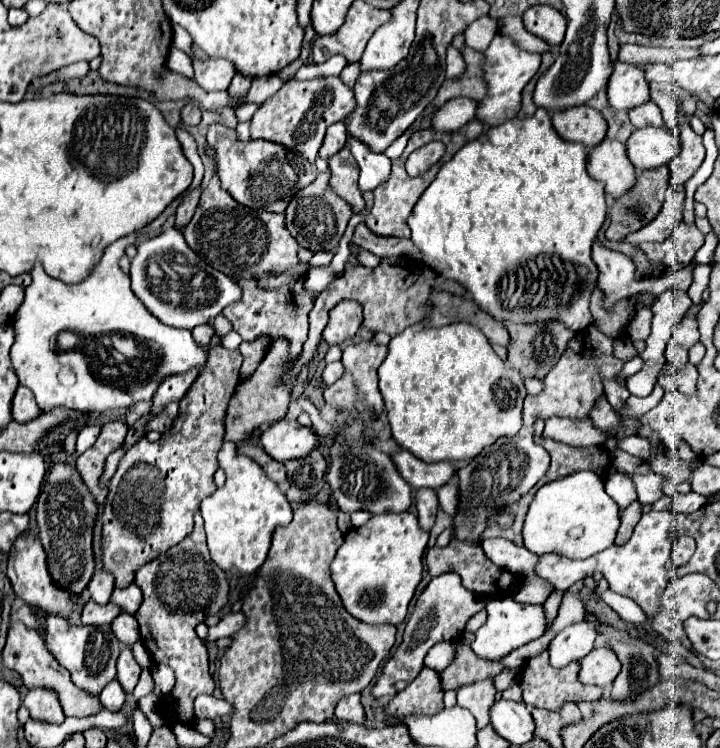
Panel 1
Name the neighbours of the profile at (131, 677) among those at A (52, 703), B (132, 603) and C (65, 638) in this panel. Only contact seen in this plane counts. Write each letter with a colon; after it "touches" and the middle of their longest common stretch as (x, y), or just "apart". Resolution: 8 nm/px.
A: apart
B: apart
C: touches (116, 662)

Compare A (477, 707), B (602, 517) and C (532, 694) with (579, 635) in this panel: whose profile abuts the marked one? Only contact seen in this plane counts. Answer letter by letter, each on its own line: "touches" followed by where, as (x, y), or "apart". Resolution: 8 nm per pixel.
A: apart
B: apart
C: touches (559, 667)

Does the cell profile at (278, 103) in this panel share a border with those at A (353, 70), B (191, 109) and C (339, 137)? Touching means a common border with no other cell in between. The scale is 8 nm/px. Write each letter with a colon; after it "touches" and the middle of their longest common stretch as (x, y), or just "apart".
A: touches (344, 83)
B: apart
C: touches (325, 134)

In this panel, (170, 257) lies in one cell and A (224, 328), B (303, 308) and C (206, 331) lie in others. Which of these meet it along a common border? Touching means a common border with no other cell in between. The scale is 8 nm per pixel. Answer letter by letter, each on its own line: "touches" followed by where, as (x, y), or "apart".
A: touches (214, 317)
B: touches (237, 300)
C: touches (198, 325)

